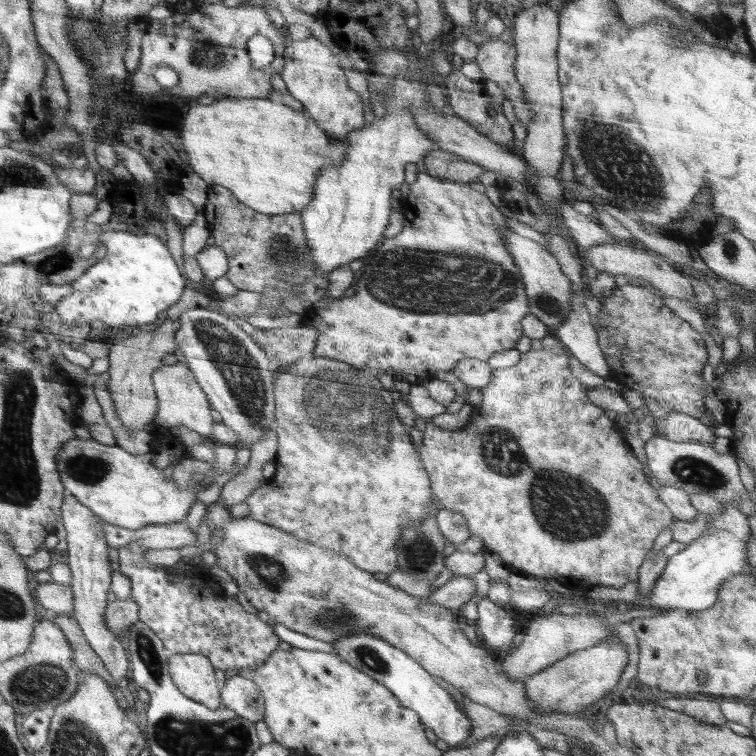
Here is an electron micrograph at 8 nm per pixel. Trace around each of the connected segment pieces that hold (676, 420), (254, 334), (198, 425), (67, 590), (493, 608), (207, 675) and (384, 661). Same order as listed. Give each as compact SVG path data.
M671 412L659 426L654 427L656 433L664 435L676 443L700 442L714 446L716 435L713 427L704 426L696 418L682 412Z
M246 319L236 320L236 324L264 350L269 359L278 360L282 369L296 365L305 357L311 357L317 346L317 330L315 326L303 323L298 327L262 330L248 323Z
M174 360L168 361L160 370L152 374L152 383L157 397L157 413L154 422L160 428L173 430L177 426L184 426L191 431L197 432L203 438L212 434L215 426L212 418L212 407L206 394L200 389L192 372L185 367L184 363Z
M54 581L35 583L35 597L48 610L60 615L72 614L74 595L69 585Z
M486 595L480 597L476 608L476 627L483 645L498 656L509 655L514 650L514 637L522 630L522 626L501 605L494 604Z
M169 654L169 673L178 690L188 698L216 710L221 703L221 683L214 677L215 668L207 656Z
M366 631L351 633L352 636L344 636L331 645L338 656L388 688L400 704L416 712L425 728L431 728L438 738L445 740L450 746L459 745L470 736L473 727L471 719L464 710L459 709L456 699L438 678L426 672L419 662L404 651L392 647L392 644L384 642L378 636L370 636Z

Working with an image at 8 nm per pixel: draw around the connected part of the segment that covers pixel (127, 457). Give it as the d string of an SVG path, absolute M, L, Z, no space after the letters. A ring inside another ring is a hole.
M78 438L71 440L68 443L63 444L62 451L58 454L58 469L62 483L64 484L66 491L72 494L78 501L83 502L88 506L97 517L104 520L104 522L110 523L114 526L121 526L130 530L136 530L142 527L146 527L150 523L152 524L166 524L176 523L176 521L184 520L188 515L188 511L191 506L196 503L197 494L200 491L208 489L214 476L220 476L224 472L229 472L236 462L236 447L230 444L212 444L214 449L214 456L216 457L216 463L212 466L212 471L204 475L192 475L192 482L194 485L190 488L180 489L178 485L175 485L173 479L164 479L163 470L156 468L151 460L153 456L151 454L132 455L128 453L127 449L120 448L117 444L114 446L108 446L100 444L94 439L85 440Z

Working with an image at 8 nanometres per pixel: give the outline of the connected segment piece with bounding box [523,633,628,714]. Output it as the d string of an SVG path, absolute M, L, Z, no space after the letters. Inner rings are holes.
M616 634L593 645L592 648L577 650L553 665L537 672L523 681L525 695L537 714L549 712L569 712L582 714L586 706L600 700L610 691L616 691L616 684L624 667L628 664L626 647Z

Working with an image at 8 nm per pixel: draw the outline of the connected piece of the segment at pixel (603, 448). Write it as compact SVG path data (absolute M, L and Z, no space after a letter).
M552 333L540 340L532 339L530 350L521 354L520 362L516 366L494 370L490 384L481 389L482 404L474 407L466 426L450 432L428 421L424 428L422 447L417 447L417 453L429 474L435 502L443 509L461 512L471 534L480 536L484 540L484 550L499 554L507 567L533 578L556 580L574 590L588 589L595 585L612 586L618 589L630 581L637 580L639 568L650 553L654 540L664 527L673 522L673 512L658 499L657 492L650 485L643 459L637 459L633 452L628 450L629 446L622 438L620 430L618 429L618 432L614 430L617 428L616 422L609 419L604 410L594 406L590 399L586 398L587 391L584 386L570 372L570 357L567 348Z

